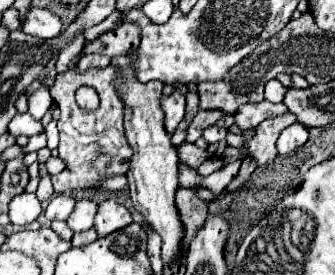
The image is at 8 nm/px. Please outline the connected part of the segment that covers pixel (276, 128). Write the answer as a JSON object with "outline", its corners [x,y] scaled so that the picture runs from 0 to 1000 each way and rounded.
{"outline":[[[854,407],[848,422],[824,422],[824,429],[800,429],[788,436],[776,458],[764,458],[764,480],[752,487],[746,509],[728,502],[728,487],[681,487],[675,516],[681,531],[710,531],[710,538],[734,538],[740,560],[764,582],[764,596],[800,596],[806,582],[818,582],[830,567],[824,545],[824,509],[836,495],[836,480],[878,451],[884,429],[878,415]]]}

